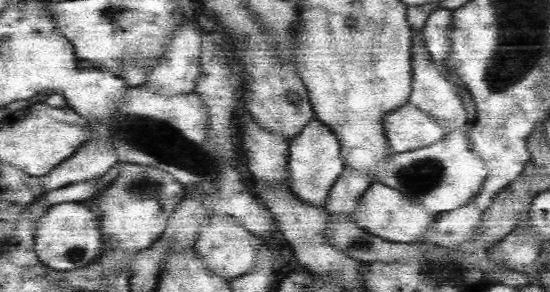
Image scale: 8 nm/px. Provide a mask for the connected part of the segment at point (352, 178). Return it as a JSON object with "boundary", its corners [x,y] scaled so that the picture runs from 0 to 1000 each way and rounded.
{"boundary":[[[625,579],[625,599],[615,613],[615,627],[607,627],[607,640],[600,647],[600,675],[593,682],[593,716],[600,729],[640,729],[640,716],[647,709],[651,682],[658,682],[658,668],[680,634],[673,599],[662,592],[636,592]]]}

